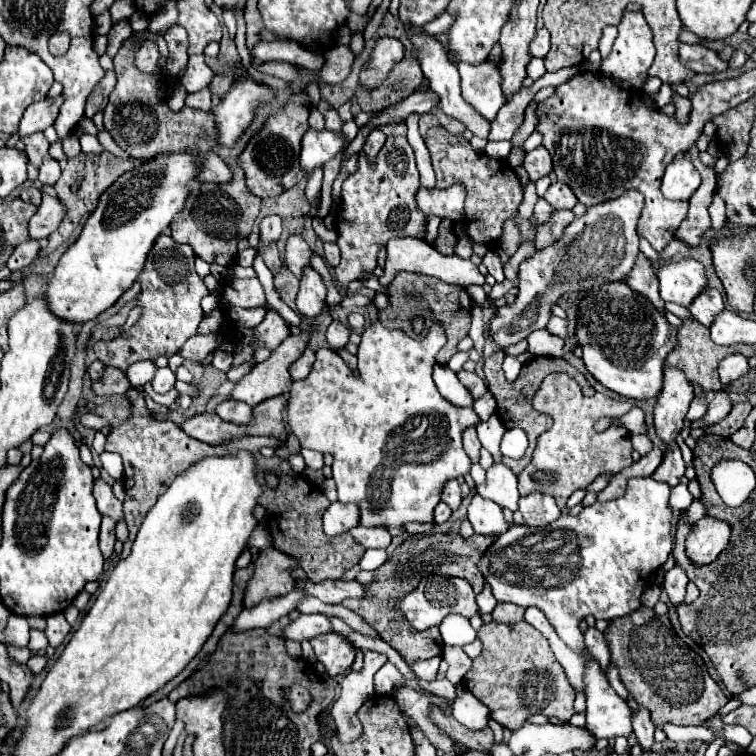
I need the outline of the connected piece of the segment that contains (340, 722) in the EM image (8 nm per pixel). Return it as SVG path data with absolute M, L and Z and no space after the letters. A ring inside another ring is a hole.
M364 651L364 667L352 671L342 681L340 699L332 705L332 717L336 721L338 735L342 743L355 741L362 733L362 725L356 719L356 711L366 699L374 695L372 677L386 663L386 655L376 651Z

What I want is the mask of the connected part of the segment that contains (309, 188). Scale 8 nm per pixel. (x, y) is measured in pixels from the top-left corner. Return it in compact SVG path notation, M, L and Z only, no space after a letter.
M316 169L316 171L314 171L314 175L312 175L312 179L307 182L305 189L306 197L310 201L311 205L314 205L317 198L319 197L321 187L322 171L320 171L320 169Z

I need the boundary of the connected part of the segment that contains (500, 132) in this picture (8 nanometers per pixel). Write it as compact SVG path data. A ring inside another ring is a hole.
M546 77L536 79L532 87L528 89L520 89L500 111L498 117L492 121L490 125L490 135L488 141L502 141L502 139L512 139L512 135L516 133L516 129L522 125L522 117L524 117L524 109L528 107L528 103L534 99L534 95L542 89L548 87L546 85Z

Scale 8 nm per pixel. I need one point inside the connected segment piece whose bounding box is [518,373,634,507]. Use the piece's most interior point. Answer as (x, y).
(571, 454)

